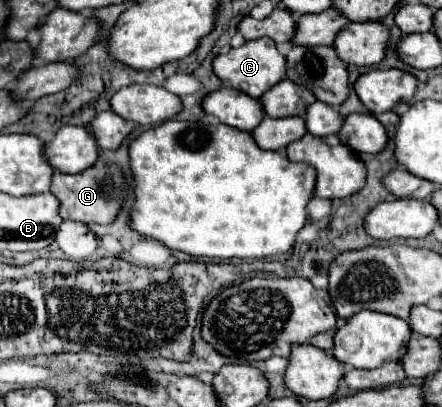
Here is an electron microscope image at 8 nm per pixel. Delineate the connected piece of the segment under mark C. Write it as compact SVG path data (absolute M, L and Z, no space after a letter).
M264 37L264 39L246 41L244 45L214 57L212 69L222 81L228 81L232 89L242 91L242 93L258 99L262 93L266 93L272 85L276 85L282 79L282 75L284 75L284 57L278 53L276 43L268 37Z

